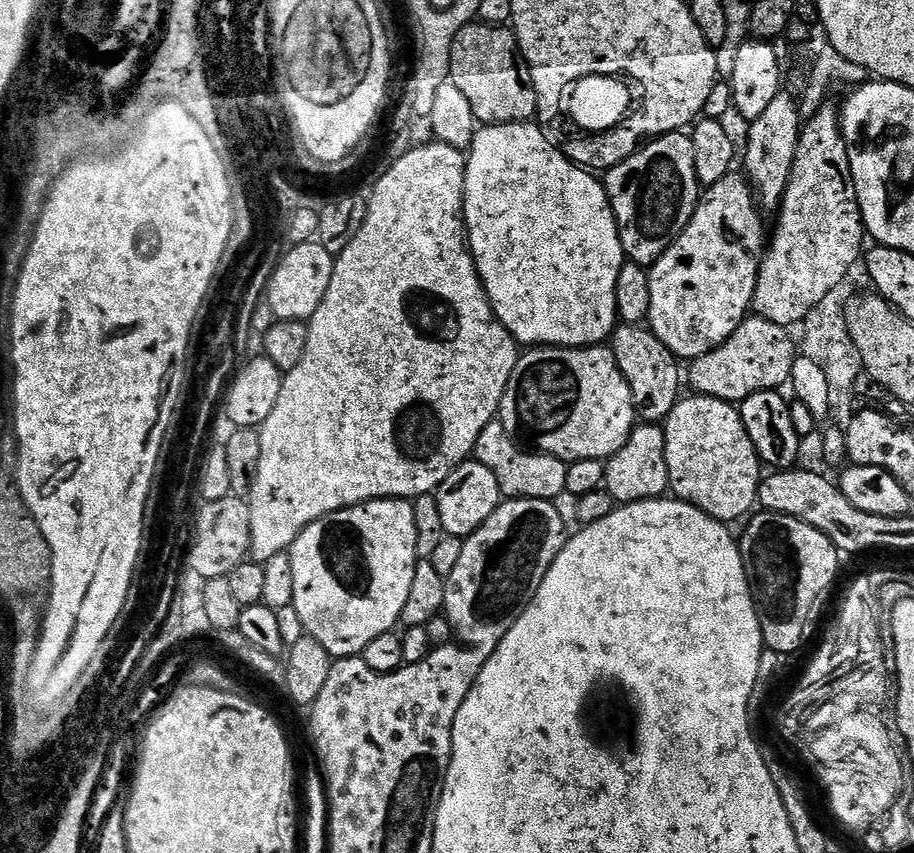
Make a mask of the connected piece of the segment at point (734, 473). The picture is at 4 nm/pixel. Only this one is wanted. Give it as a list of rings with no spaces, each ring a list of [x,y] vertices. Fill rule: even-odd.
[[[688,394],[676,403],[676,409],[663,421],[662,427],[666,438],[666,462],[670,470],[670,492],[675,499],[685,500],[687,504],[698,506],[698,510],[710,514],[715,520],[725,522],[740,519],[743,521],[757,507],[760,499],[762,461],[754,442],[750,442],[750,434],[735,403]]]

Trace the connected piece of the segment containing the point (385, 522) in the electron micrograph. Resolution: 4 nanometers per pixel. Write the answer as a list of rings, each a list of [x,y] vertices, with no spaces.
[[[371,500],[358,506],[343,508],[341,512],[326,514],[326,518],[318,518],[306,528],[292,543],[290,555],[294,562],[294,598],[292,607],[295,608],[298,618],[302,618],[302,626],[307,635],[313,636],[334,658],[345,656],[360,656],[378,634],[386,634],[393,631],[401,623],[406,600],[410,598],[410,588],[414,583],[414,570],[418,563],[416,551],[418,550],[418,526],[414,526],[414,510],[411,503],[406,500]]]

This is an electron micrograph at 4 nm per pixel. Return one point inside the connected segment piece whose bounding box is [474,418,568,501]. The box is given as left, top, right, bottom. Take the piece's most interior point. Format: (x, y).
(522, 475)

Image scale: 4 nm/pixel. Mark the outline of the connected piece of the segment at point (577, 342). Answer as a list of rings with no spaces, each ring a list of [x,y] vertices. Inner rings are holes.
[[[539,123],[490,124],[477,131],[471,148],[466,152],[464,227],[468,237],[468,247],[476,259],[476,269],[480,281],[484,283],[488,299],[492,302],[494,314],[502,322],[505,330],[516,339],[517,344],[549,348],[590,348],[603,345],[616,331],[618,327],[616,291],[626,257],[624,246],[620,241],[620,228],[616,225],[616,215],[612,213],[612,203],[608,200],[608,191],[589,169],[573,164],[567,155],[552,143],[549,133]]]

